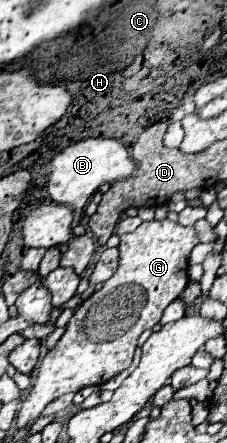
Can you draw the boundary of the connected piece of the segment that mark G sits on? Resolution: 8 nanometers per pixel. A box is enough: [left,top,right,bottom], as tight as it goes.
[16,219,198,427]

